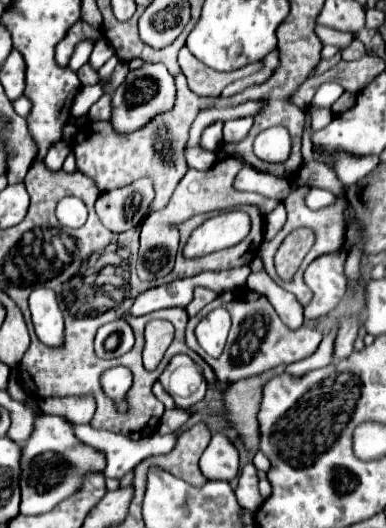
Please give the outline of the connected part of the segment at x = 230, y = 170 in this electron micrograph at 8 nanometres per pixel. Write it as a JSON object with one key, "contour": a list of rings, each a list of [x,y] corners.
{"contour":[[[225,158],[219,160],[211,170],[207,172],[197,172],[197,170],[189,170],[183,180],[179,182],[175,194],[171,196],[169,204],[155,212],[149,214],[147,220],[141,226],[141,248],[139,248],[139,262],[137,262],[137,274],[141,280],[153,280],[153,278],[163,278],[167,272],[171,272],[173,262],[175,262],[175,254],[177,254],[177,244],[179,244],[179,230],[177,226],[183,224],[185,220],[189,220],[195,214],[203,214],[203,212],[213,212],[213,210],[229,210],[235,206],[255,206],[259,208],[261,216],[267,218],[281,202],[277,198],[265,198],[261,194],[255,192],[241,192],[233,188],[235,176],[237,172],[243,168],[243,164],[235,158]]]}

